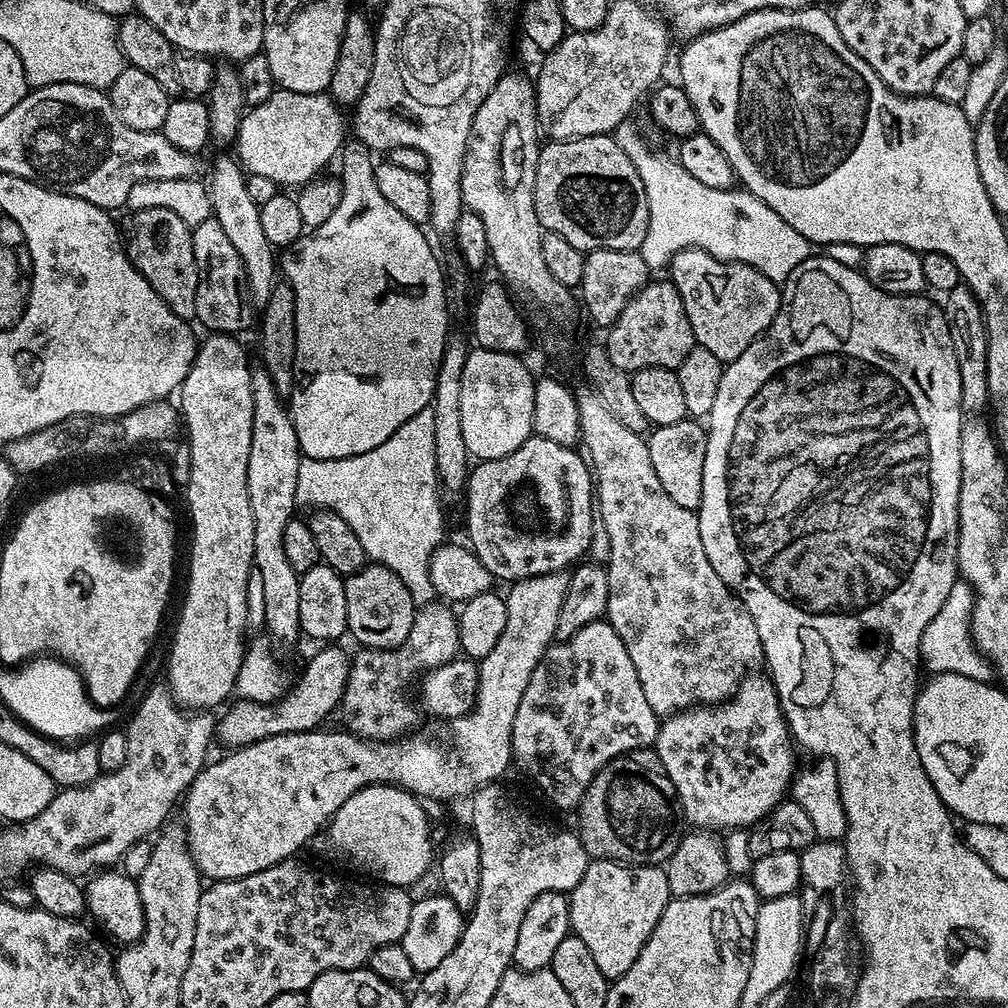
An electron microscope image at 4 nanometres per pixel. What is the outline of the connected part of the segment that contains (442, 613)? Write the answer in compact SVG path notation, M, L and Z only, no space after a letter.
M444 602L417 607L414 626L410 626L410 634L406 634L402 646L361 647L360 653L351 657L349 678L338 712L344 715L343 727L352 735L361 740L398 740L415 729L412 727L416 724L416 708L408 701L408 687L432 669L457 659L460 652L458 616L448 608L451 607Z

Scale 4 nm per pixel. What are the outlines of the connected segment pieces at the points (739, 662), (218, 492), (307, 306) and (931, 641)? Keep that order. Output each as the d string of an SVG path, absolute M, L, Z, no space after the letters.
M590 386L583 387L580 389L577 387L574 392L580 419L580 440L582 445L584 444L583 451L590 461L594 477L594 504L598 509L598 520L599 523L600 520L604 523L604 532L608 535L606 567L610 594L608 595L606 623L616 631L618 638L622 638L626 646L626 654L630 654L630 662L634 662L634 670L638 670L638 682L642 682L642 694L646 694L646 702L650 702L657 717L667 718L693 706L722 704L735 696L737 686L745 676L749 675L750 670L755 669L761 663L764 651L758 638L758 630L754 626L754 618L750 618L750 614L744 608L744 603L737 598L735 592L722 582L722 578L718 578L718 574L714 574L714 566L710 566L710 558L706 558L706 550L702 550L699 515L691 508L678 506L678 502L672 501L670 494L662 490L662 482L658 482L658 474L654 474L654 465L650 462L647 439L641 433L630 430L630 426L622 426L622 422L618 422L618 418L614 418L614 414L606 410L606 402L602 402L600 395Z
M208 334L205 335L205 340L203 337L202 343L196 349L196 357L194 358L194 362L190 366L190 370L186 374L186 378L180 383L178 389L178 397L180 396L180 404L178 403L178 412L182 417L182 432L185 432L188 437L186 437L186 443L189 446L190 450L190 478L186 487L186 493L188 493L188 508L192 511L192 561L188 564L188 593L184 596L184 605L180 608L180 617L176 620L176 633L172 636L172 649L167 649L166 652L166 674L168 672L168 681L166 681L166 687L169 692L171 692L172 697L176 699L176 703L180 705L181 708L185 710L216 710L221 707L229 699L228 695L233 695L236 692L236 679L238 678L238 670L242 666L242 662L244 661L244 653L246 651L246 640L244 642L244 628L247 629L249 627L248 622L248 607L246 606L246 586L248 585L248 579L250 578L250 574L254 570L254 565L252 559L254 558L254 513L250 511L250 494L246 494L246 462L250 462L250 426L253 422L253 394L250 390L250 382L252 381L252 370L253 365L251 363L248 364L248 352L243 348L242 345L239 344L237 337L232 334Z
M352 142L338 157L340 173L338 179L342 186L342 202L330 214L322 226L305 231L304 235L287 249L282 256L282 276L292 287L296 295L296 357L294 358L294 386L292 395L287 397L286 407L292 413L294 434L298 434L298 446L304 456L315 460L330 460L333 456L353 456L366 454L366 450L374 450L374 446L382 446L402 422L410 422L418 410L429 407L436 389L436 371L440 368L440 359L444 346L448 342L448 300L446 295L446 272L440 269L436 261L436 252L430 241L424 237L425 229L421 225L410 222L406 214L399 212L390 202L386 202L382 190L378 190L374 160L368 156L363 144Z
M963 578L957 579L956 584L950 586L950 594L946 597L946 602L942 602L938 614L934 614L930 622L926 622L926 630L922 630L920 659L923 667L929 668L929 673L953 672L985 682L993 679L992 664L972 641L972 607L976 597L976 593Z

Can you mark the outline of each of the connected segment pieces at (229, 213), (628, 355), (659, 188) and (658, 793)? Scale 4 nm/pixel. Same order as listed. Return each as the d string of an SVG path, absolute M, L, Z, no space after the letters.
M231 155L228 156L217 158L216 165L212 168L212 177L207 177L206 180L212 214L218 226L222 226L226 238L230 238L234 250L238 250L238 258L242 258L248 279L248 294L252 297L253 305L263 306L278 283L278 252L262 230L260 205L254 202L254 198L250 198L245 173L239 163Z
M671 279L655 280L645 284L634 298L630 298L630 302L622 310L622 314L606 332L606 336L608 336L606 351L610 362L614 362L614 366L618 366L623 372L629 374L637 372L640 368L675 370L679 368L681 362L686 358L686 354L690 354L690 350L694 346L690 318L686 318L686 306L682 306L682 298L678 294L678 290L672 284Z
M625 122L617 126L614 139L618 146L634 162L638 170L638 178L642 178L642 186L646 190L646 202L648 203L648 229L646 238L642 238L642 246L638 249L640 256L646 262L650 270L656 268L667 269L672 260L682 250L687 248L700 248L704 252L709 252L714 258L727 260L730 264L748 264L756 268L763 276L770 278L776 285L783 285L784 280L802 262L812 259L814 246L794 226L786 226L766 202L754 198L754 194L745 192L739 187L733 186L726 190L714 190L710 186L705 186L703 182L698 182L680 165L679 159L663 156L660 152L648 148L646 141L640 137L638 129L632 122Z
M640 748L637 752L628 752L625 756L611 760L598 773L588 793L580 799L578 815L578 835L592 860L619 860L621 864L660 866L672 857L682 835L682 816L678 811L674 782L670 782L666 766L662 766L658 754L652 748Z

